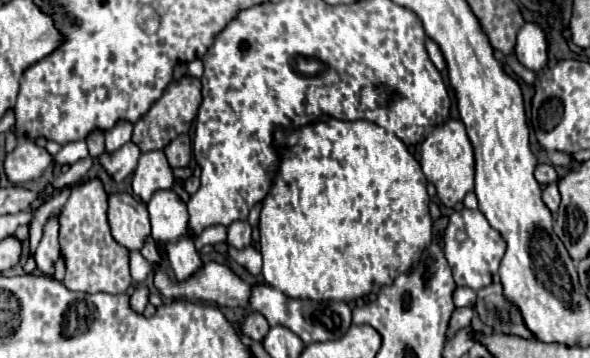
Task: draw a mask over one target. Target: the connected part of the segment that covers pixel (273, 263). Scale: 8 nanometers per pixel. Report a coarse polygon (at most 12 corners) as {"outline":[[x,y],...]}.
{"outline":[[384,128],[276,132],[262,276],[354,300],[430,244],[426,178]]}

